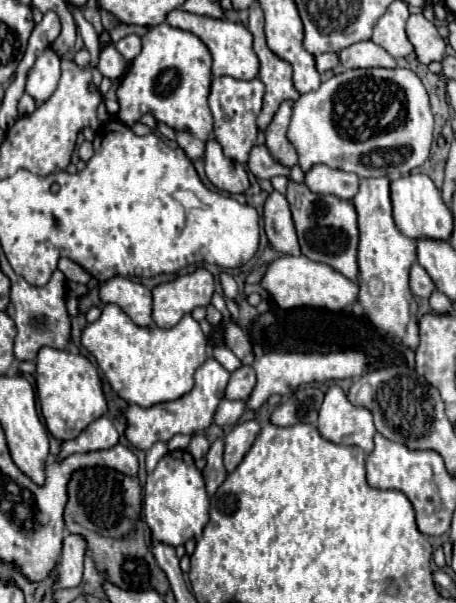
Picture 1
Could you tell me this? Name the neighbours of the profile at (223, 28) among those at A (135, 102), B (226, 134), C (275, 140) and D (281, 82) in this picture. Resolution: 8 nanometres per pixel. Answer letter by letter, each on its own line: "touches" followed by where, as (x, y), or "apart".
A: touches (198, 38)
B: touches (235, 78)
C: apart
D: touches (254, 49)

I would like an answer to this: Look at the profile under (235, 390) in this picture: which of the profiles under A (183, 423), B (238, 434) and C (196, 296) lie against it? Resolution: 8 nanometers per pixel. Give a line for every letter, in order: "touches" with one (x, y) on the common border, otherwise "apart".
A: touches (227, 384)
B: apart
C: apart

